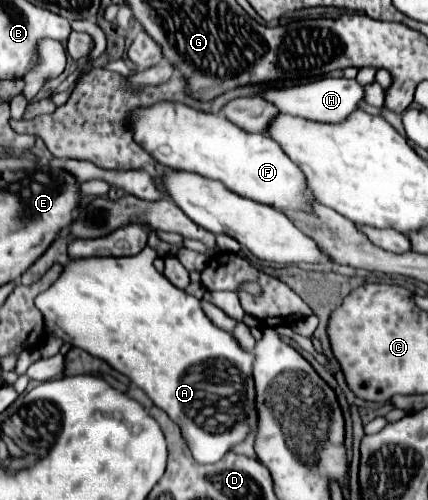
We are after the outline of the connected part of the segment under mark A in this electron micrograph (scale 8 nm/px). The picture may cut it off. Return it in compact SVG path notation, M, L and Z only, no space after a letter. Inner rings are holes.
M147 247L133 257L93 257L69 261L61 277L35 299L35 305L45 317L49 335L57 335L63 341L101 357L115 371L127 375L159 409L179 423L183 439L197 463L217 463L255 429L255 357L239 345L233 333L227 333L209 321L199 299L177 289L171 281L157 273L153 267L155 257L157 251Z

